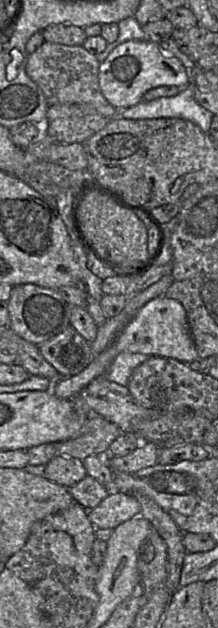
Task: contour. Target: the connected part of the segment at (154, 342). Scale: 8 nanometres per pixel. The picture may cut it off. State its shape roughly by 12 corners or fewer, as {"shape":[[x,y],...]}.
{"shape":[[147,302],[79,374],[52,384],[71,399],[121,353],[197,360],[183,305]]}

